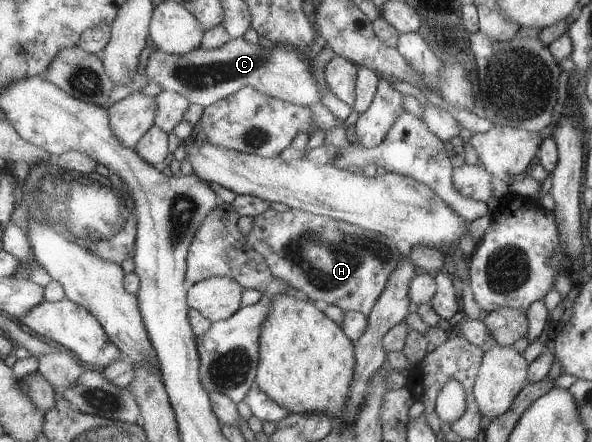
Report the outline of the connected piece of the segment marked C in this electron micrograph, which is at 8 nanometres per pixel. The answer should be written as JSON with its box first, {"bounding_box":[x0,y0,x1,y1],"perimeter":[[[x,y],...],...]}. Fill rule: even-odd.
{"bounding_box":[145,38,322,108],"perimeter":[[[231,38],[220,47],[196,48],[187,54],[169,54],[156,49],[149,57],[145,74],[149,83],[156,83],[164,90],[175,91],[189,102],[198,103],[204,108],[236,93],[244,86],[253,87],[260,93],[289,104],[311,106],[322,103],[322,97],[309,56],[290,46],[250,43],[244,38]]]}

